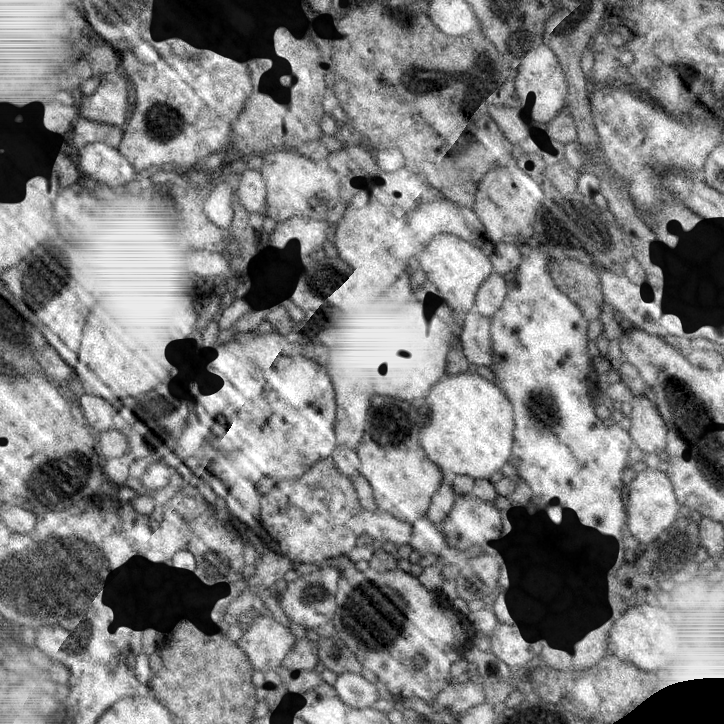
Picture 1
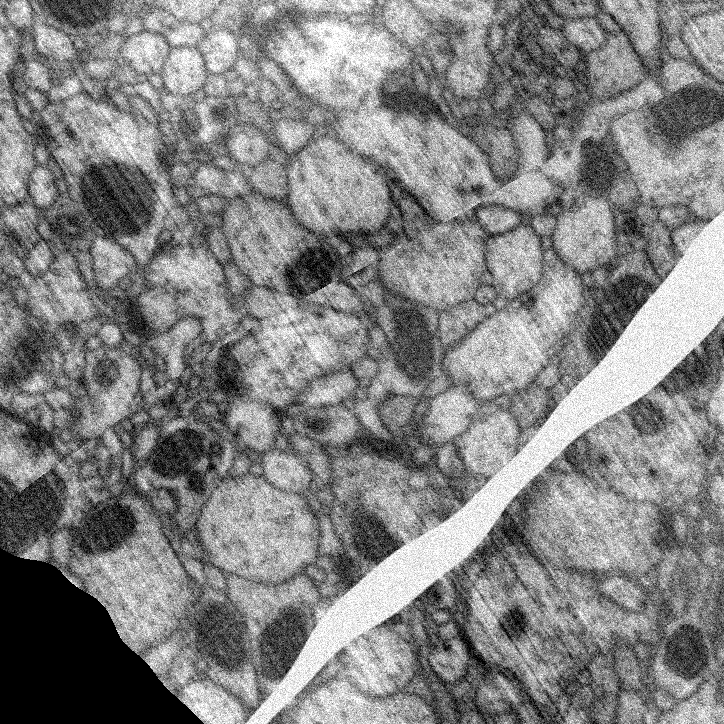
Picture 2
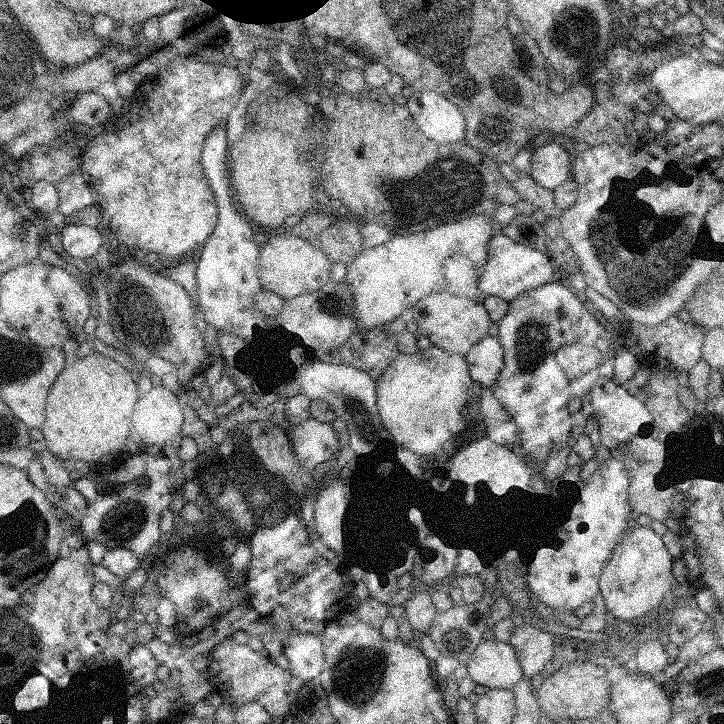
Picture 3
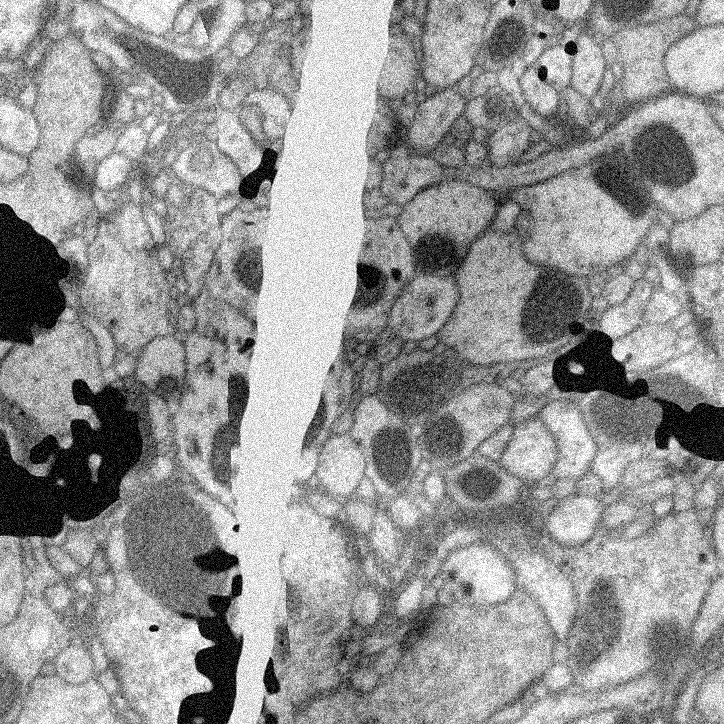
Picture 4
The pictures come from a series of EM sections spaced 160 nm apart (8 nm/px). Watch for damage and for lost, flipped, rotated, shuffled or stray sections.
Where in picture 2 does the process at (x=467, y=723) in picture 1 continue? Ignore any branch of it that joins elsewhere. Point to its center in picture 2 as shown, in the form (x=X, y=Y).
(x=50, y=45)

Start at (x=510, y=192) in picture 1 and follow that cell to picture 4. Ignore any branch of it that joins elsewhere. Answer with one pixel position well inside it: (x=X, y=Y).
(x=527, y=455)

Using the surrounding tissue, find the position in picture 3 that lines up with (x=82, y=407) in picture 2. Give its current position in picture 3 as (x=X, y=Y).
(x=151, y=615)

